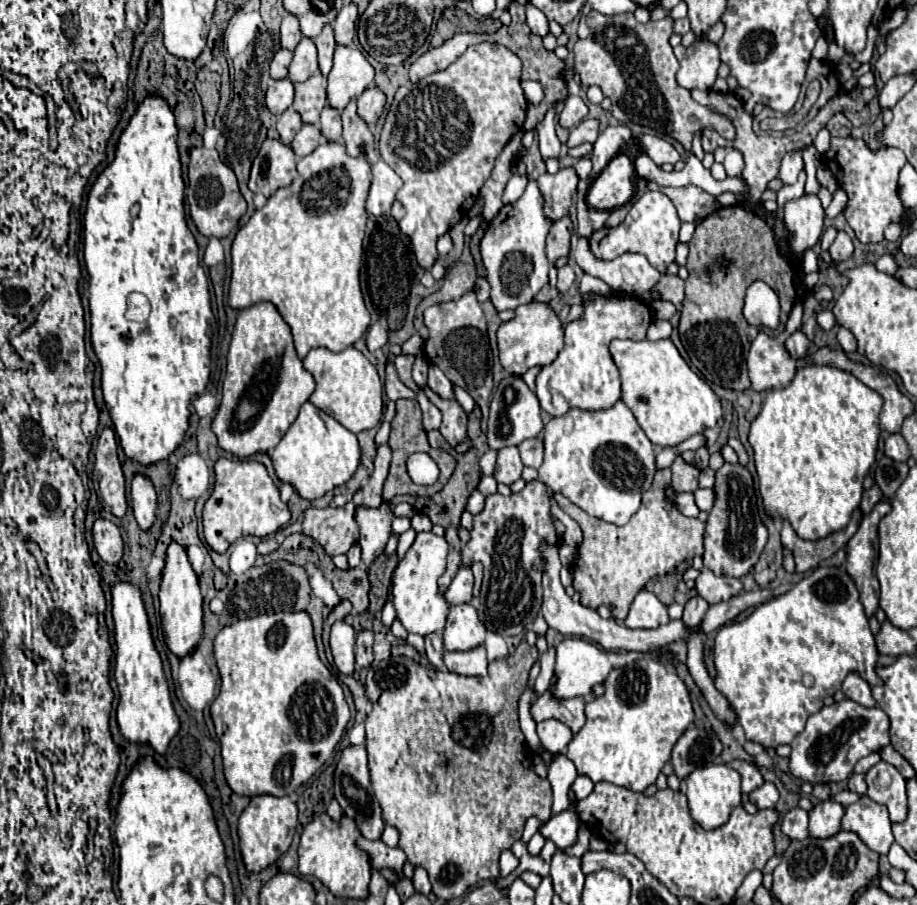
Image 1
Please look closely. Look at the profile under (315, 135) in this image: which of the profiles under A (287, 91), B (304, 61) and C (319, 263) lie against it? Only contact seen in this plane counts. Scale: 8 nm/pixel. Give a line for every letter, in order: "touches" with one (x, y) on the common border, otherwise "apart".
A: apart
B: apart
C: touches (311, 152)

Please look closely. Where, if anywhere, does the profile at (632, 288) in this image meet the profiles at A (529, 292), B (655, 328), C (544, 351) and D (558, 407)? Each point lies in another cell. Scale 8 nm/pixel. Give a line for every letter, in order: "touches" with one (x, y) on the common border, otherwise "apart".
A: apart
B: apart
C: apart
D: touches (627, 294)

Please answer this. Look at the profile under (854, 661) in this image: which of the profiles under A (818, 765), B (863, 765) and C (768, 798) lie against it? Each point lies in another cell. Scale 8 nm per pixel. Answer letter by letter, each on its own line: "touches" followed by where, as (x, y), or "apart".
A: touches (805, 724)
B: apart
C: apart

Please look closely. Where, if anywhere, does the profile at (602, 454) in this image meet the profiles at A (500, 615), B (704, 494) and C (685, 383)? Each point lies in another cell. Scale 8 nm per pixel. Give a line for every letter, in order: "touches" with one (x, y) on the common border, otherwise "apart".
A: touches (543, 483)
B: apart
C: touches (638, 423)

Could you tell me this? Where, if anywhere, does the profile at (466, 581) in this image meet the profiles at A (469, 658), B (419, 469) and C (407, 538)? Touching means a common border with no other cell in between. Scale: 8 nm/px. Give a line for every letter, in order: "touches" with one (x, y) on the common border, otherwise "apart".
A: apart
B: apart
C: apart

